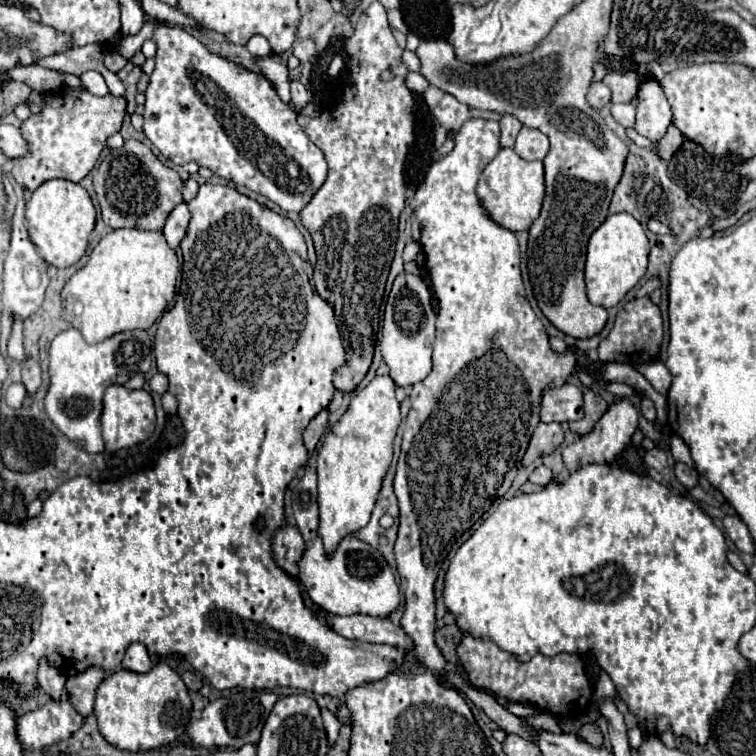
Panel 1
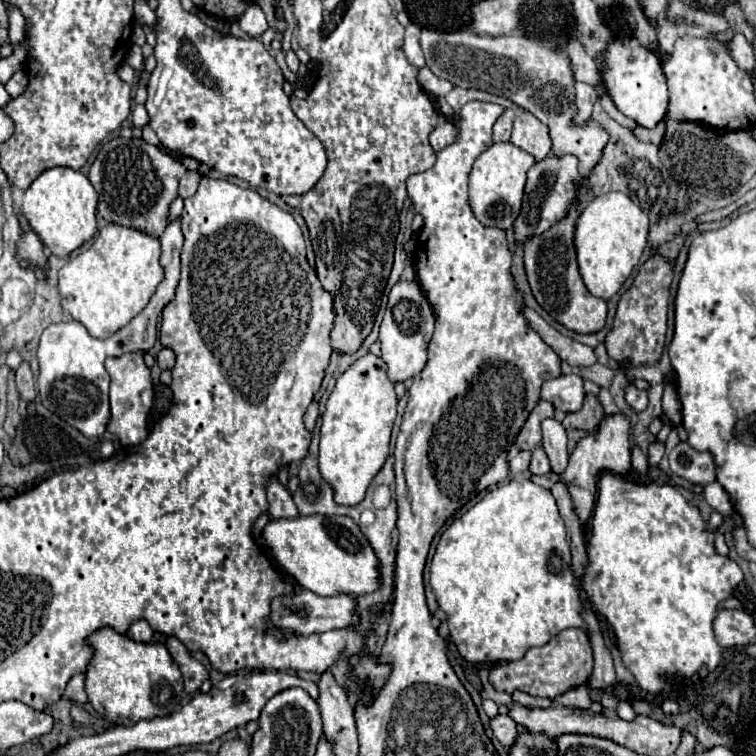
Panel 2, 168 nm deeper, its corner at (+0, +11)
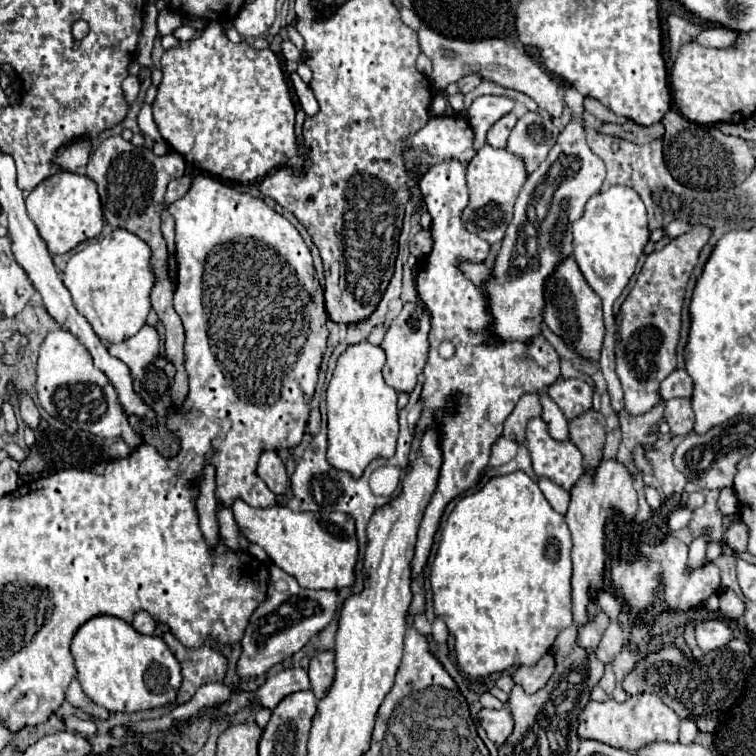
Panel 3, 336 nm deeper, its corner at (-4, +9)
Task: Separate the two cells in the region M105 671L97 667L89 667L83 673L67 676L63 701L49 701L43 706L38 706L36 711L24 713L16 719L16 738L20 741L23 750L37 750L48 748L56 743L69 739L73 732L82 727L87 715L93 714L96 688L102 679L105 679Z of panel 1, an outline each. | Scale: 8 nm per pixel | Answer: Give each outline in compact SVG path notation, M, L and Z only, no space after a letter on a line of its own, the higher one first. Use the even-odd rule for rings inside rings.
M89 667L83 673L67 676L64 695L68 696L82 717L93 714L96 688L105 676L105 671L97 667Z
M68 696L63 701L49 701L36 711L24 713L16 719L16 738L23 750L48 748L69 739L82 727L84 717L74 709Z

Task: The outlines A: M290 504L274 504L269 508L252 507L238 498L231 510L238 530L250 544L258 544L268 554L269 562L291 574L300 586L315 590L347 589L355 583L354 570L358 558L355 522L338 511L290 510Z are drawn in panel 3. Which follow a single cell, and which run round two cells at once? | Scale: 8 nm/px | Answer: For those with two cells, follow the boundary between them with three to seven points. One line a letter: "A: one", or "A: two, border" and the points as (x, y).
A: one

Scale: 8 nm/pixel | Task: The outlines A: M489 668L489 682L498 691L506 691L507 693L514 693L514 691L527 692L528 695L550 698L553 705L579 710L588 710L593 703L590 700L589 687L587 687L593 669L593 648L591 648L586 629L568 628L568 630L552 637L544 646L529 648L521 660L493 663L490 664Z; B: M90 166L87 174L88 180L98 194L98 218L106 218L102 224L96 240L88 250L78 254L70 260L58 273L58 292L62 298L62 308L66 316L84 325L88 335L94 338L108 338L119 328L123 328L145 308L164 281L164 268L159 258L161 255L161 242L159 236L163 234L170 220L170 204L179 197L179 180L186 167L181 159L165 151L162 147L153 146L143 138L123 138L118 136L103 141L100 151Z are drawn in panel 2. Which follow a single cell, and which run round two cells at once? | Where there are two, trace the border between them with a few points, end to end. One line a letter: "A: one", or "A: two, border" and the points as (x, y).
A: two, border (586, 685), (572, 687), (552, 699)
B: two, border (106, 223), (115, 222), (136, 227), (158, 237)

